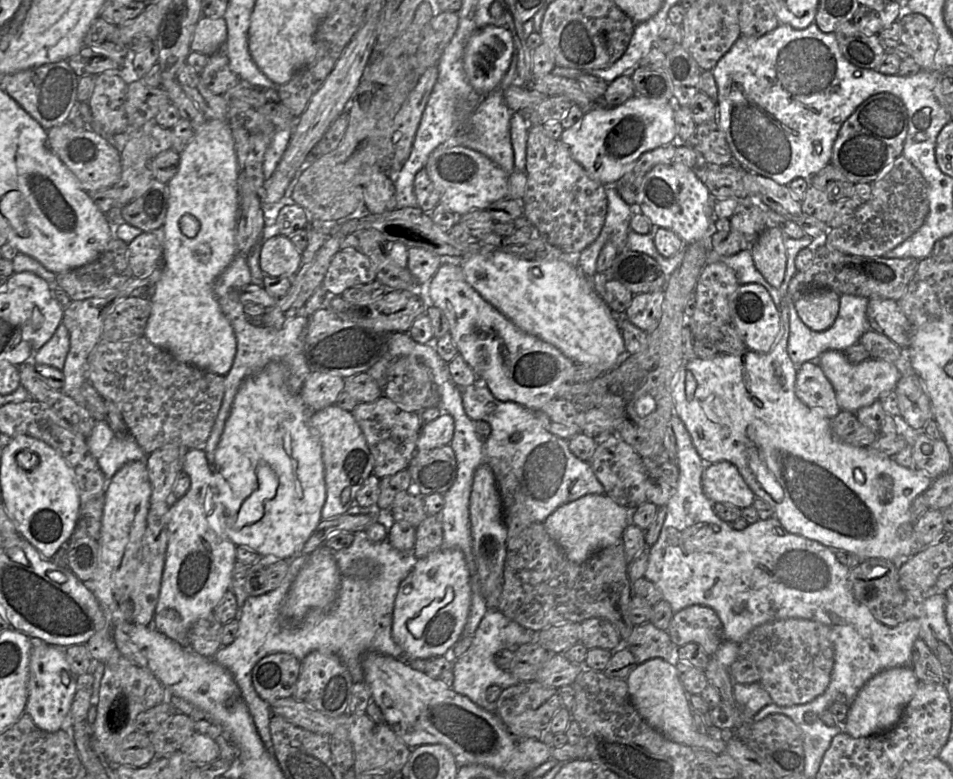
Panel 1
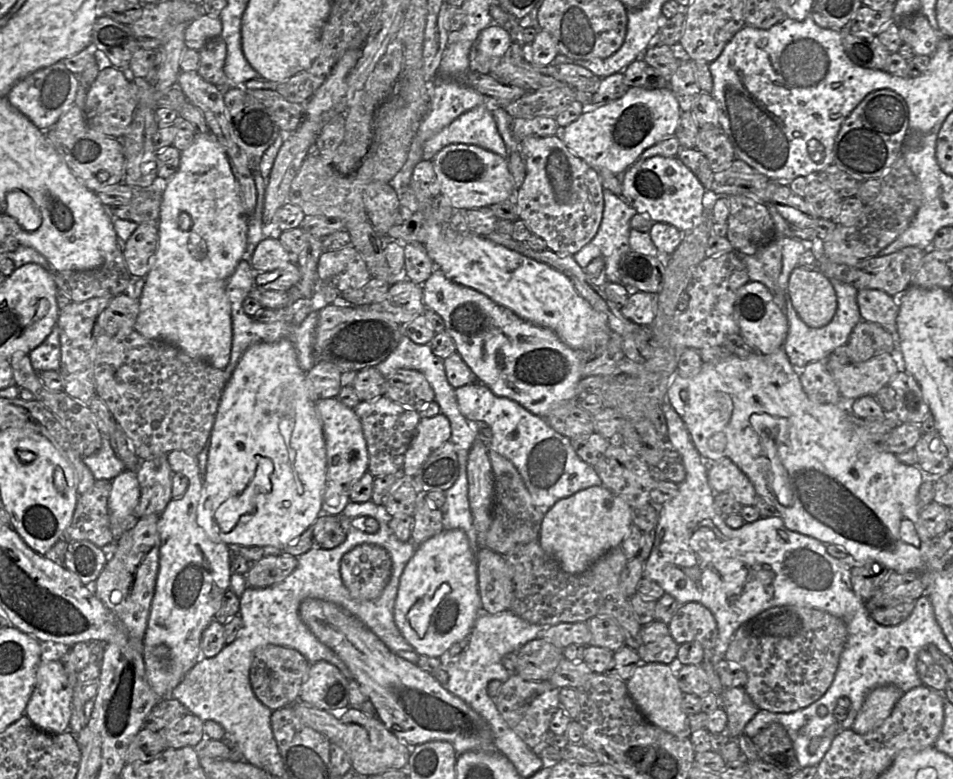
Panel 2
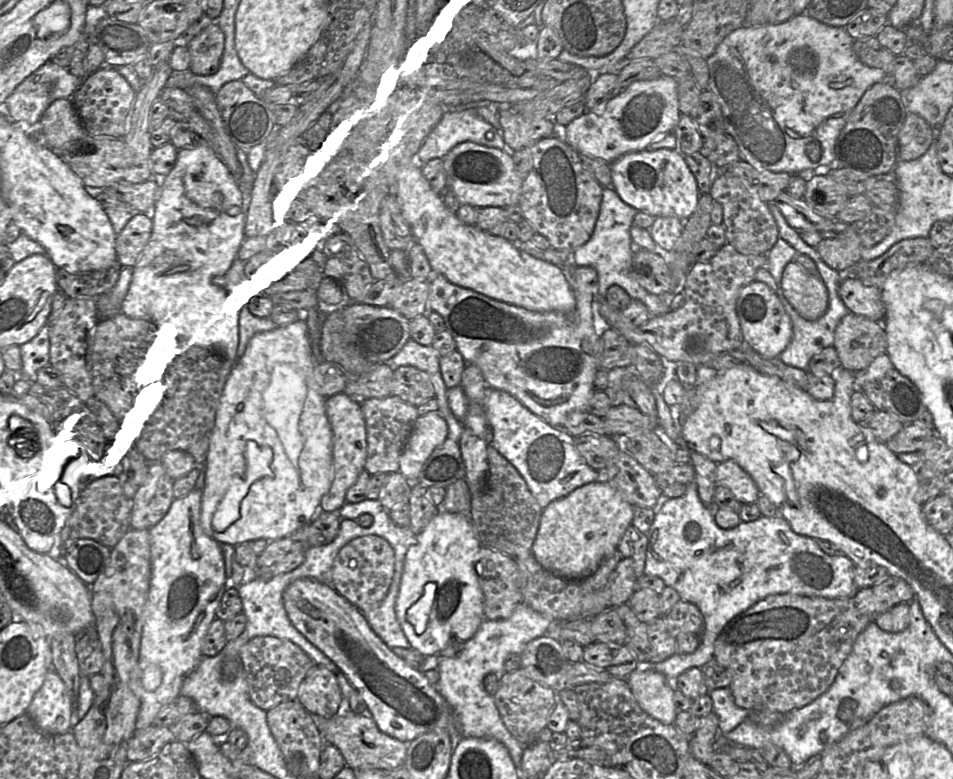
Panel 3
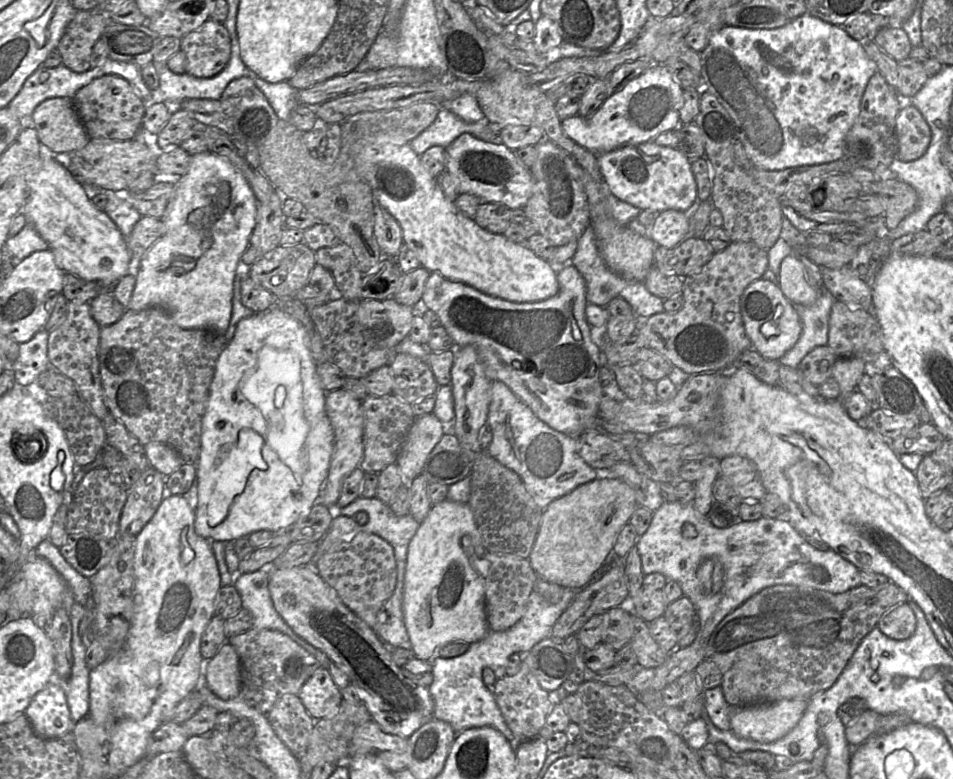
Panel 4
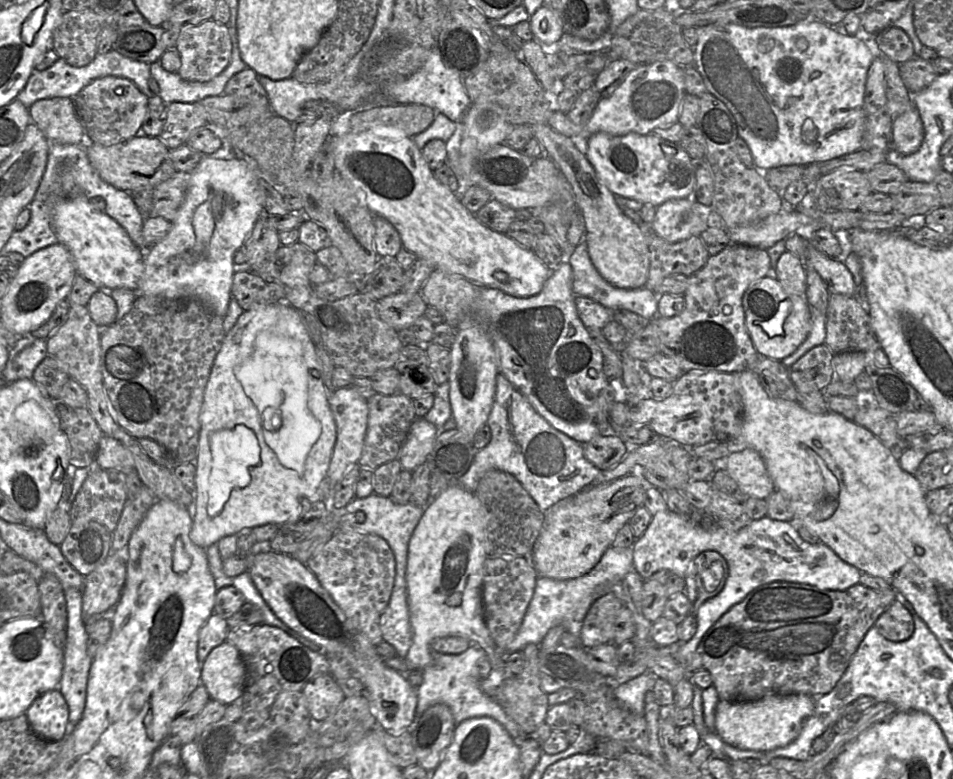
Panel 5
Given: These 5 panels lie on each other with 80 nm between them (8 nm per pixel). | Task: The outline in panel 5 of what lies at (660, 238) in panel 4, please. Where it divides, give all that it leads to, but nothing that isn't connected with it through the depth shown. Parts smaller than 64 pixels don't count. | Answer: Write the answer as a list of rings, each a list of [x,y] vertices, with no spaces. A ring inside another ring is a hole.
[[[693,197],[670,199],[657,206],[653,231],[664,240],[674,243],[700,235],[707,228],[709,206],[696,203]]]

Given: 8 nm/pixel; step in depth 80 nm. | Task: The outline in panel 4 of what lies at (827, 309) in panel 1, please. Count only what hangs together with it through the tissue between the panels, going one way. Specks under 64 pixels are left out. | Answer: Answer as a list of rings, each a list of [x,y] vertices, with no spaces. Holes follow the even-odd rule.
[[[797,253],[790,254],[782,260],[779,287],[793,304],[810,305],[819,297],[819,287],[809,284],[804,264]]]

